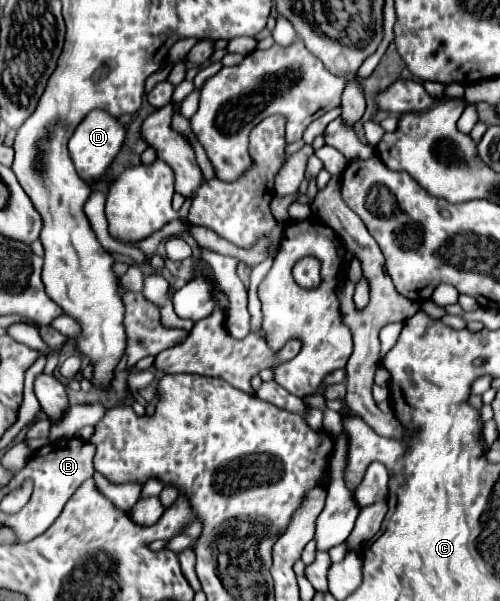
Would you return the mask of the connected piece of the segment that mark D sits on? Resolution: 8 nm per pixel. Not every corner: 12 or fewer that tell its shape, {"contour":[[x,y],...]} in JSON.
{"contour":[[93,110],[69,140],[77,174],[93,184],[119,154],[125,128]]}

